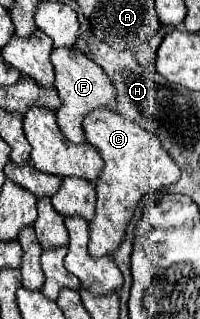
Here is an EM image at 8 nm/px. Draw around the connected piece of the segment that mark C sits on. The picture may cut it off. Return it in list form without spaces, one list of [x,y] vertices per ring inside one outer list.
[[[107,108],[91,110],[87,118],[83,118],[83,132],[85,140],[99,150],[105,162],[95,182],[97,192],[95,218],[89,220],[89,254],[105,256],[113,254],[113,250],[117,250],[117,246],[121,244],[127,222],[131,220],[137,202],[145,194],[153,194],[163,186],[177,182],[179,166],[167,154],[167,150],[163,150],[161,140],[155,134],[149,134],[137,122],[123,118],[113,110]]]

